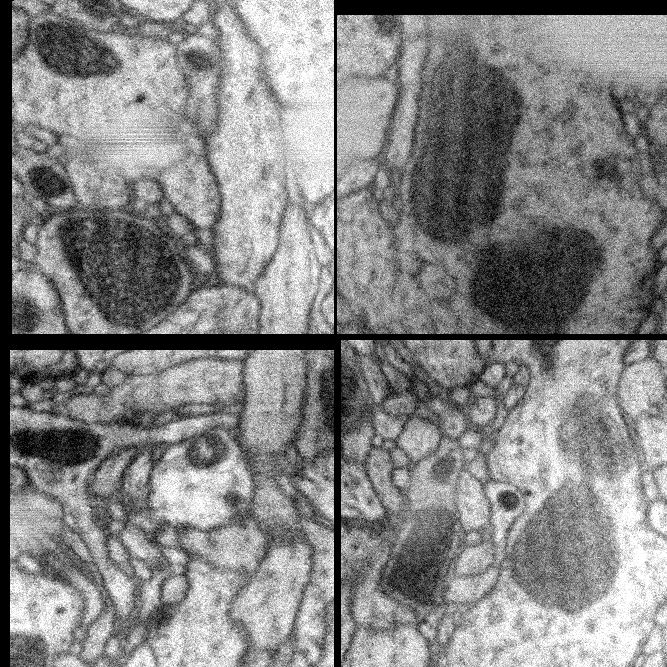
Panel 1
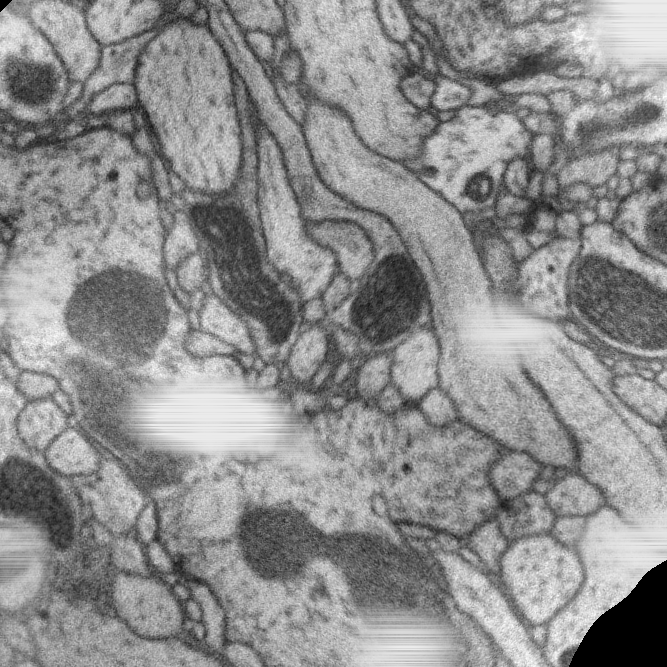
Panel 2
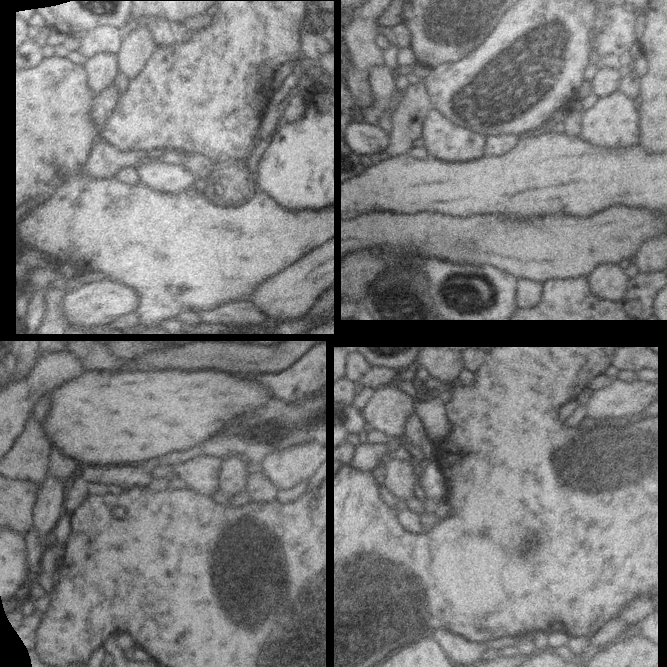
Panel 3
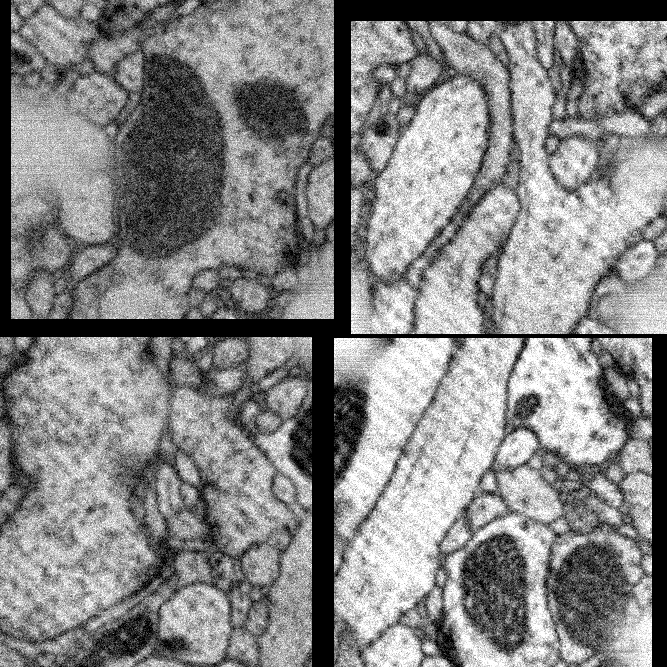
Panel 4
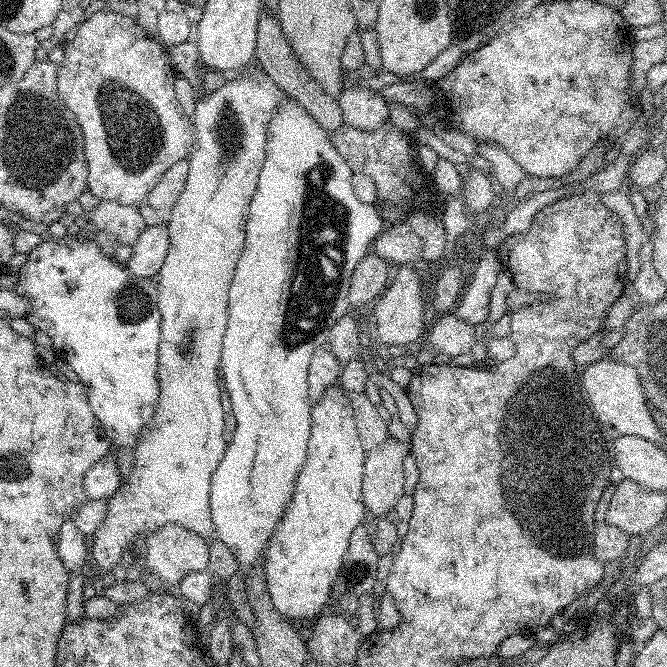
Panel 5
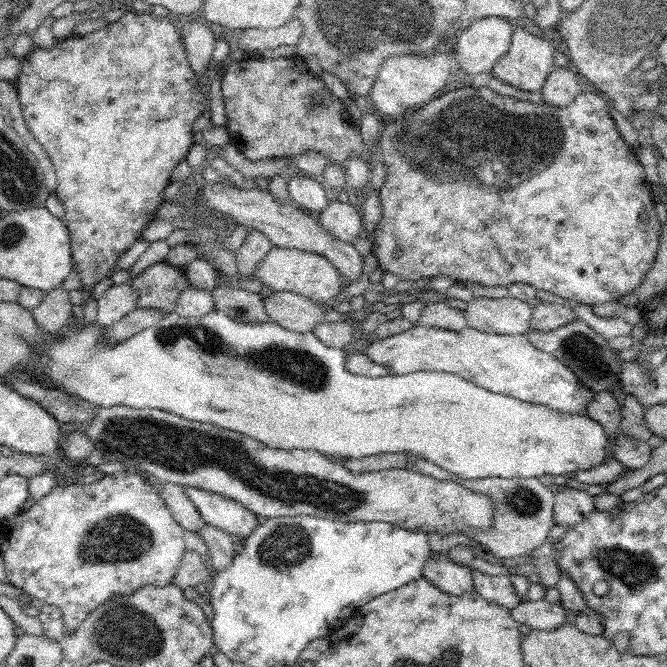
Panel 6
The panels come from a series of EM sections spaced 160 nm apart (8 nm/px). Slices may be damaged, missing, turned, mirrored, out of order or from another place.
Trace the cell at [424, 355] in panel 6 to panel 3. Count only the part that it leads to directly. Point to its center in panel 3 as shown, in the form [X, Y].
[115, 417]

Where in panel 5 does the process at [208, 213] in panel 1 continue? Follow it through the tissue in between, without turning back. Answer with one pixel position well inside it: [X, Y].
[228, 33]

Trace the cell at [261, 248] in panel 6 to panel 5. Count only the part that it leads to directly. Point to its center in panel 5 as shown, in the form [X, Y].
[399, 245]

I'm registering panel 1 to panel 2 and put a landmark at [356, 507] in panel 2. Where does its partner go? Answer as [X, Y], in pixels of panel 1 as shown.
[430, 269]

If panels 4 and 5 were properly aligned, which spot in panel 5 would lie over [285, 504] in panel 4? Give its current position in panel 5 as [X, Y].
[345, 167]

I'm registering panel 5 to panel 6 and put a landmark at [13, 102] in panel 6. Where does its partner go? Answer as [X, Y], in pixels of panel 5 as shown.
[559, 1]

